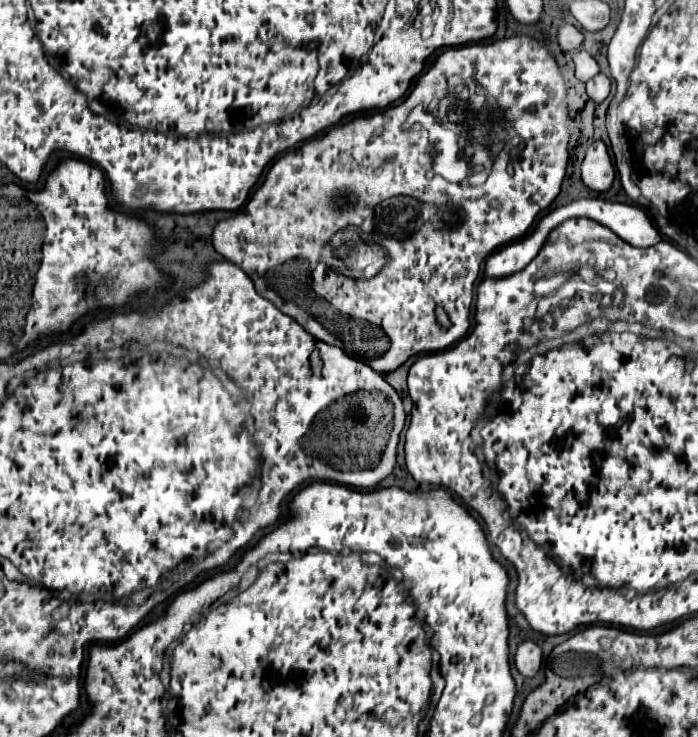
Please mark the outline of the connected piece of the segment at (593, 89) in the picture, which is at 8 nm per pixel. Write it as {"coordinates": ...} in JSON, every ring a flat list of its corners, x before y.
{"coordinates":[[604,74,594,76,594,78,586,84,588,96,590,96,596,104,600,104,602,100,606,100,606,98,608,98,610,88,612,88,612,86,610,86,610,78,608,78,608,76,604,76]]}

